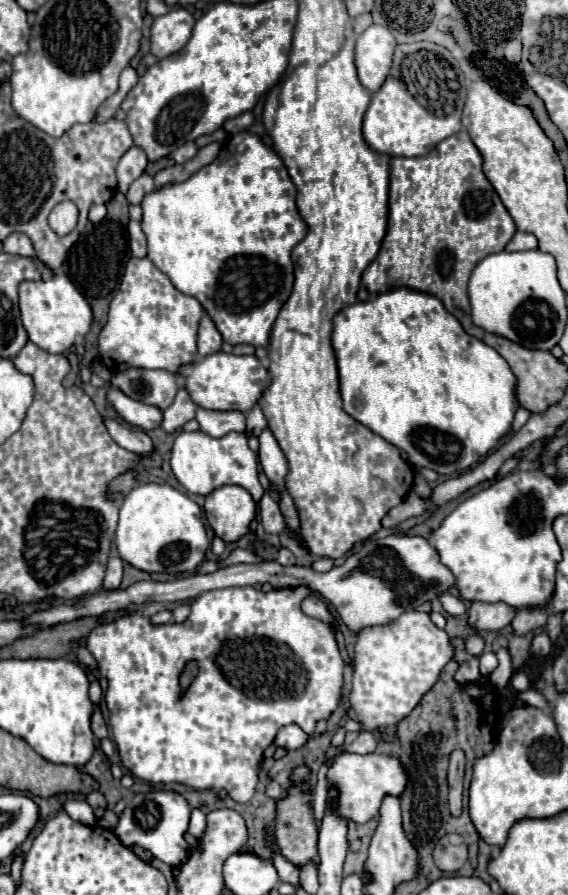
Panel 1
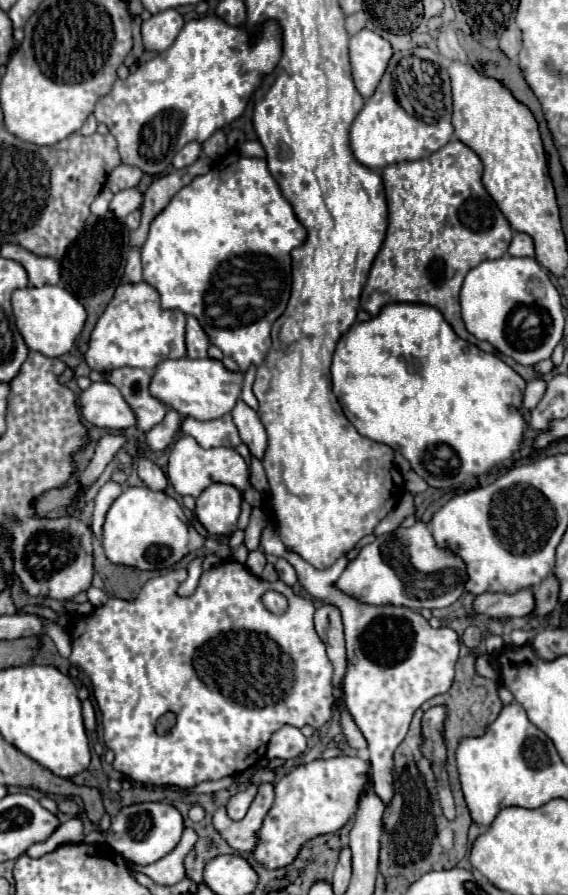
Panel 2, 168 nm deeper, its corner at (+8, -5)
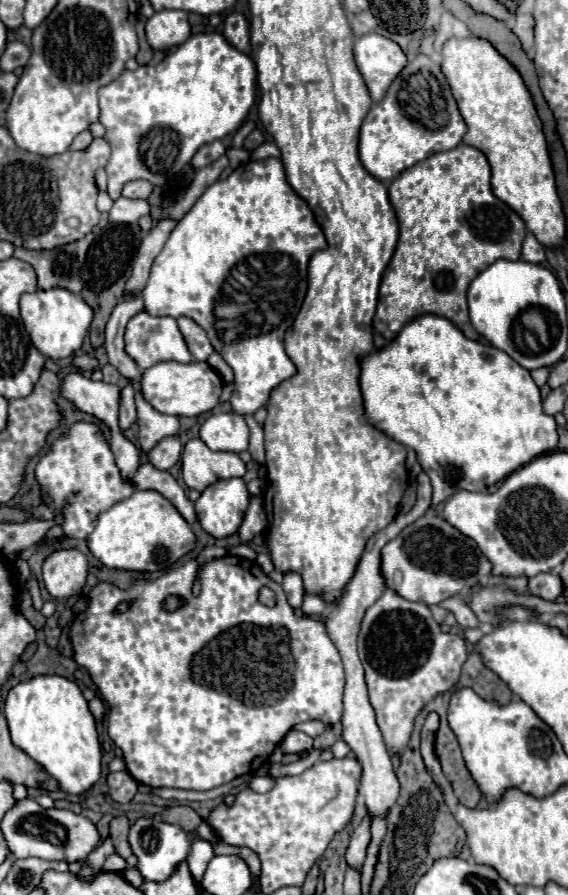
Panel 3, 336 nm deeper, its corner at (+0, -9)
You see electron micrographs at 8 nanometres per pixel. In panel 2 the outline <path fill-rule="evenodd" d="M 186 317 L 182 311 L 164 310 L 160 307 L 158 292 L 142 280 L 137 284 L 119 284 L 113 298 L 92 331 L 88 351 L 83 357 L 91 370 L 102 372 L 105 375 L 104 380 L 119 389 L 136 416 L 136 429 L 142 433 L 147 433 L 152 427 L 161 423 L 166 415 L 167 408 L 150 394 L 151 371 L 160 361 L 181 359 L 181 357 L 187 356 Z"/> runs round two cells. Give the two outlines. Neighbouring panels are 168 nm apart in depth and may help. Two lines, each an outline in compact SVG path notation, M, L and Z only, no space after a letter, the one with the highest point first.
M148 283L119 284L116 292L92 331L89 348L83 355L89 368L104 375L118 367L135 367L148 372L165 361L187 356L185 345L186 315L164 310L156 289Z
M118 367L105 374L104 380L118 388L126 403L132 408L138 431L147 433L164 420L167 408L150 394L151 372L148 370Z

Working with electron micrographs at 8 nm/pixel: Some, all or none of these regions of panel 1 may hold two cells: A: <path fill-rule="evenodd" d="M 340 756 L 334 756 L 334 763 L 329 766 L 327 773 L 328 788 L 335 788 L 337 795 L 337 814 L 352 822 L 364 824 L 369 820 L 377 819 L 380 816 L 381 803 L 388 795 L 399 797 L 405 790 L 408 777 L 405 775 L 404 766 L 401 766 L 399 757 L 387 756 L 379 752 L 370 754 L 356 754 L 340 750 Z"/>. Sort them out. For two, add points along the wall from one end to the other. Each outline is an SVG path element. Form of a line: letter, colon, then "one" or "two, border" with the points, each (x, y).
A: one

